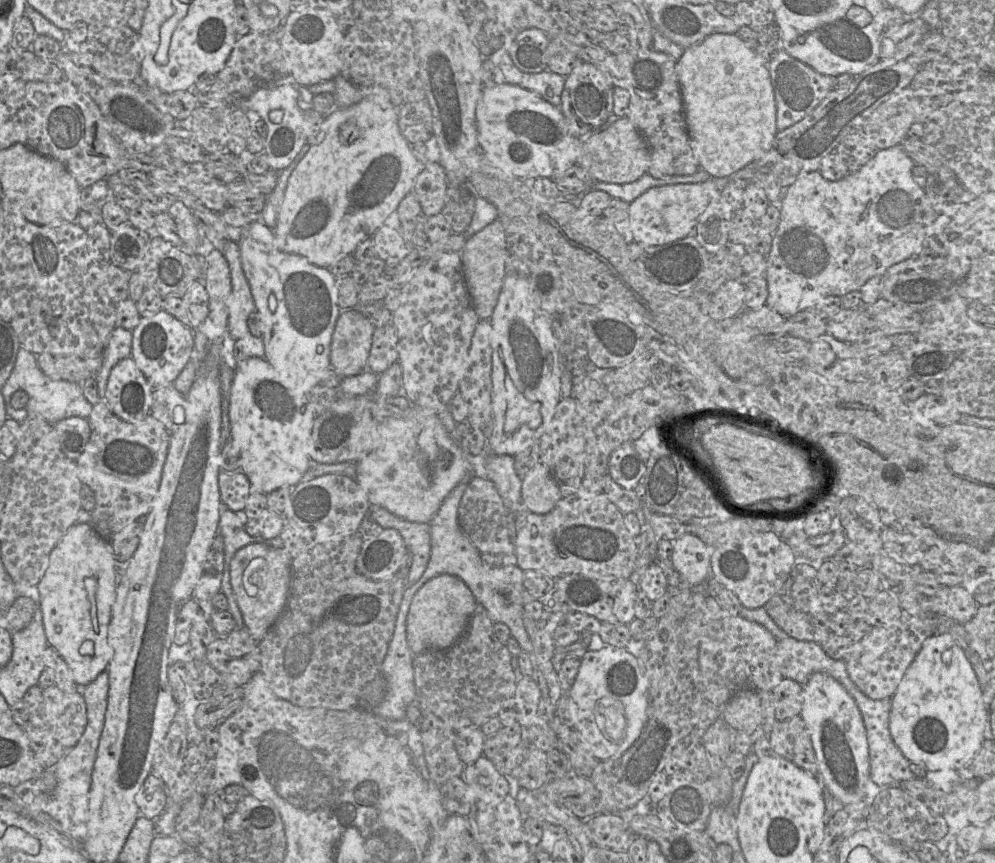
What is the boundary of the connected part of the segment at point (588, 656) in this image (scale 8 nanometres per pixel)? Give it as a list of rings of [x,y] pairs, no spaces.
[[[605,645],[603,648],[597,651],[588,650],[585,655],[580,660],[580,666],[577,673],[577,676],[568,690],[568,692],[564,692],[563,694],[567,694],[569,698],[569,715],[572,723],[574,724],[576,730],[580,733],[582,738],[582,742],[584,742],[585,748],[591,751],[592,755],[598,761],[605,761],[607,759],[617,757],[630,748],[634,742],[640,736],[648,718],[649,711],[649,687],[648,687],[648,679],[646,673],[644,672],[642,663],[639,659],[633,656],[627,649],[625,648],[617,648],[610,645]]]

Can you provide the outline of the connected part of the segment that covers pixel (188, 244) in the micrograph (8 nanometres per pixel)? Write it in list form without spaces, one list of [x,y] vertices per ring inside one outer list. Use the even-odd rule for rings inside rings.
[[[176,199],[172,205],[169,207],[167,213],[169,216],[173,219],[178,234],[180,238],[184,242],[184,247],[179,248],[183,252],[185,252],[188,255],[194,255],[195,250],[200,245],[200,236],[199,236],[199,224],[197,220],[195,219],[192,212],[178,199]]]

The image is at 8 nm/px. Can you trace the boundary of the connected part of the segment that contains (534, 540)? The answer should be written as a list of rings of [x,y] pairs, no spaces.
[[[574,492],[562,497],[547,514],[529,512],[524,526],[516,531],[514,555],[517,566],[523,570],[534,570],[559,578],[567,574],[585,574],[630,578],[635,570],[638,555],[637,539],[624,524],[624,513],[614,505],[604,493],[591,495],[587,492]]]

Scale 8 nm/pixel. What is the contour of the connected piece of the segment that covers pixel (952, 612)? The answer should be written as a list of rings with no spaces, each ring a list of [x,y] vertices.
[[[942,586],[932,597],[922,598],[922,609],[932,613],[934,617],[948,617],[965,628],[975,615],[978,604],[962,586]]]

